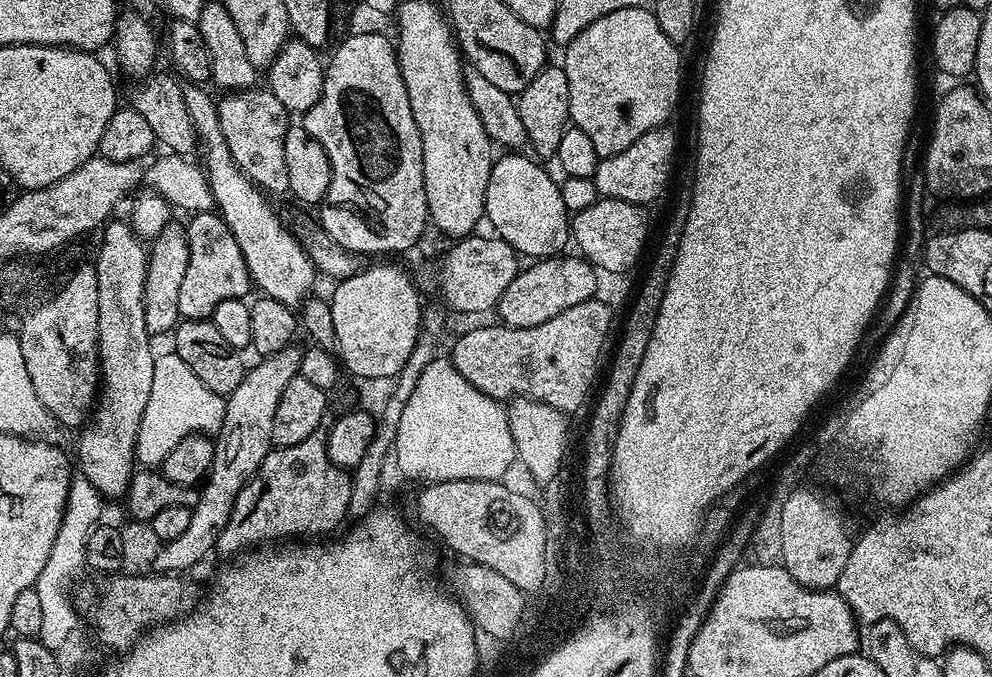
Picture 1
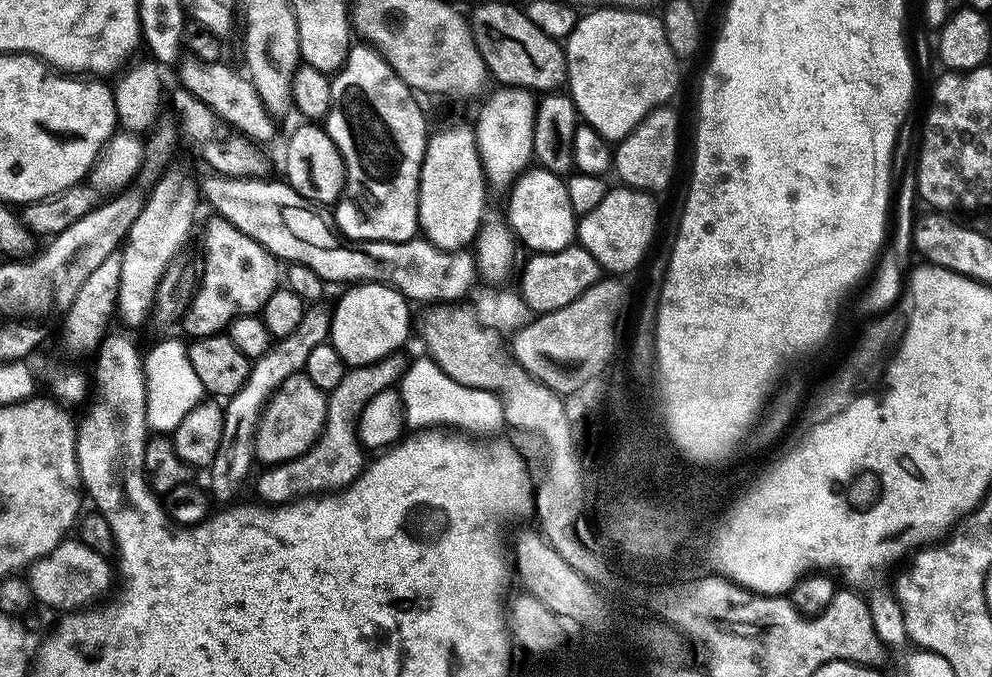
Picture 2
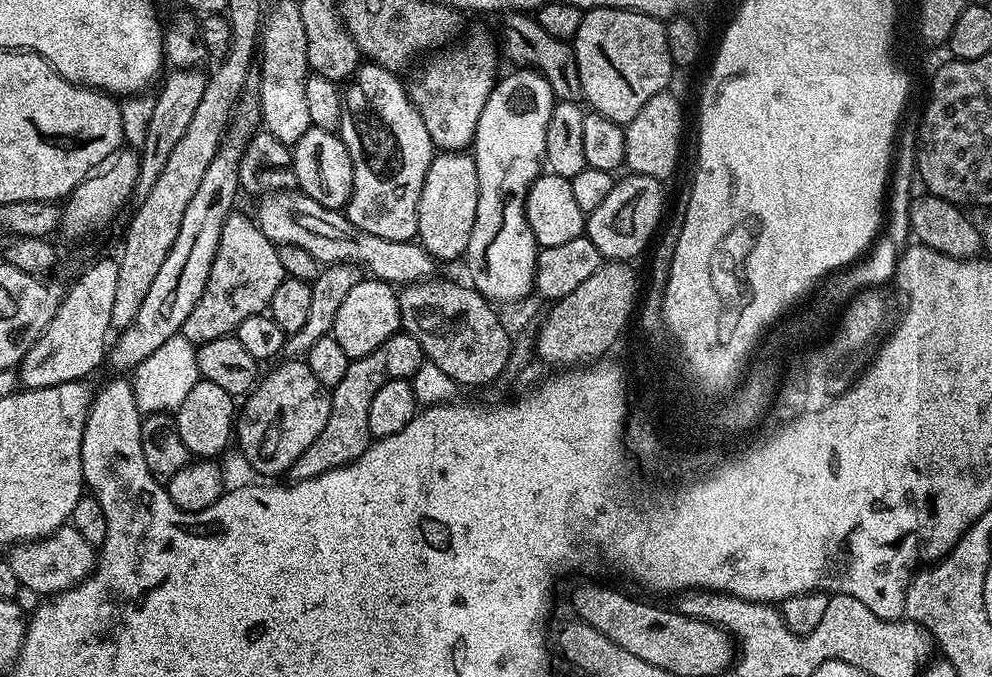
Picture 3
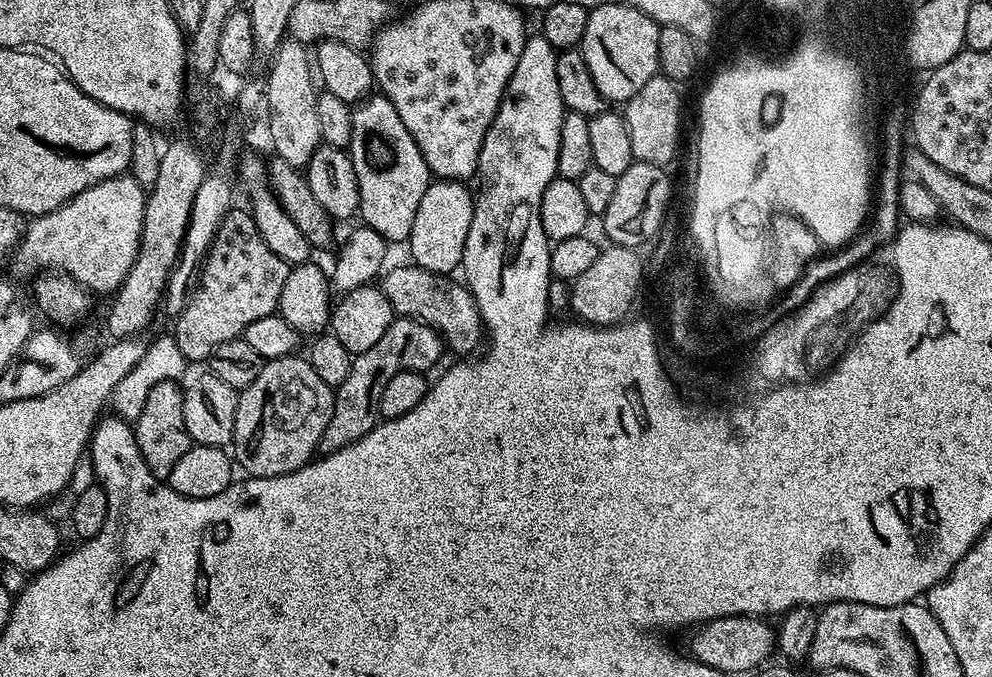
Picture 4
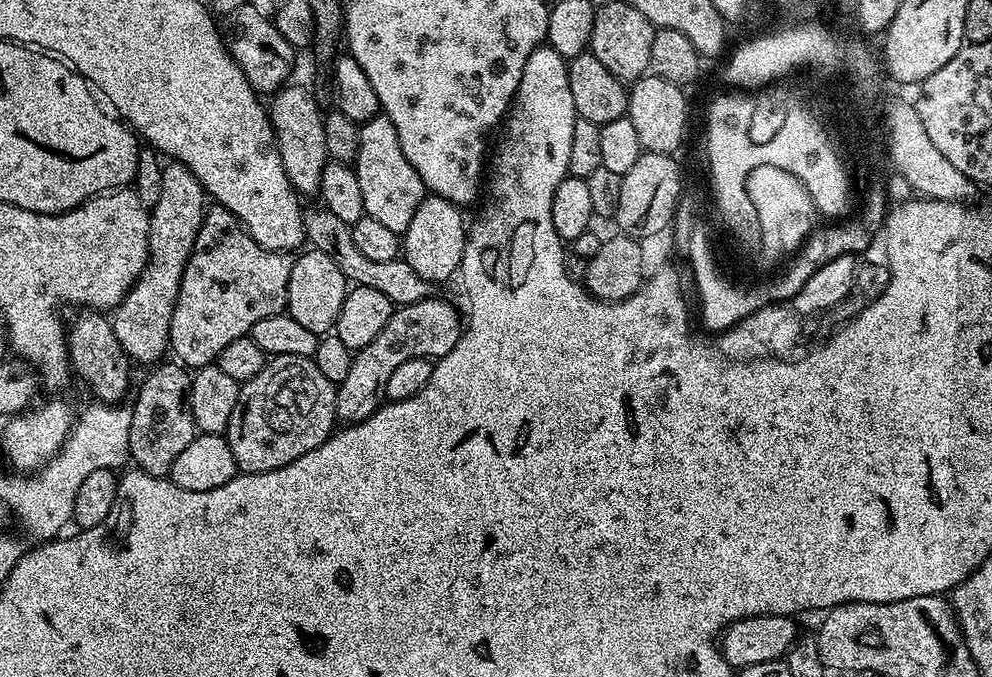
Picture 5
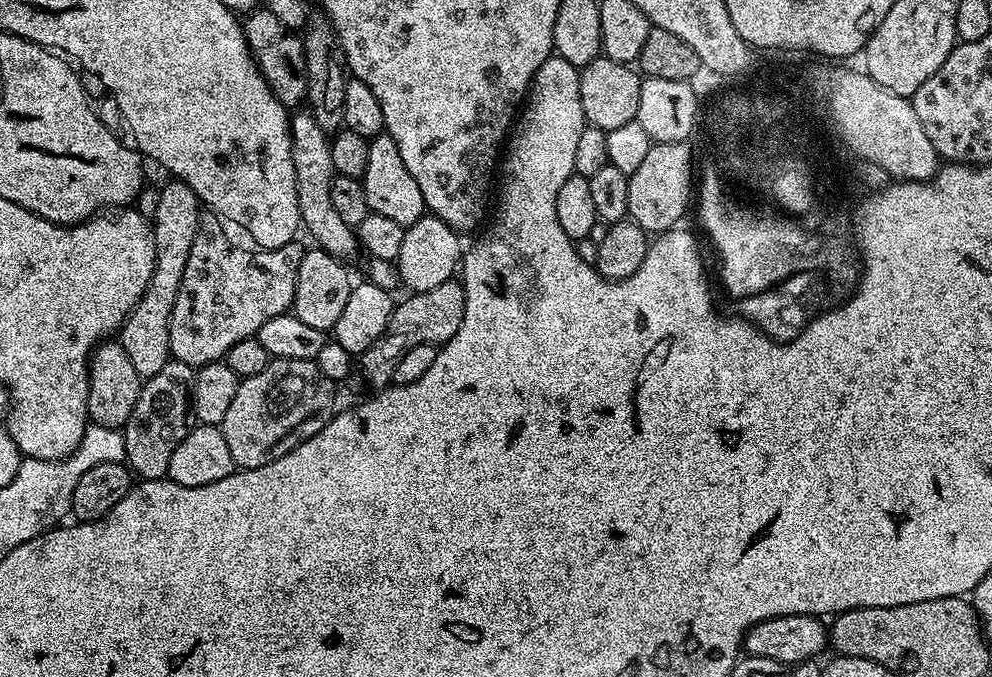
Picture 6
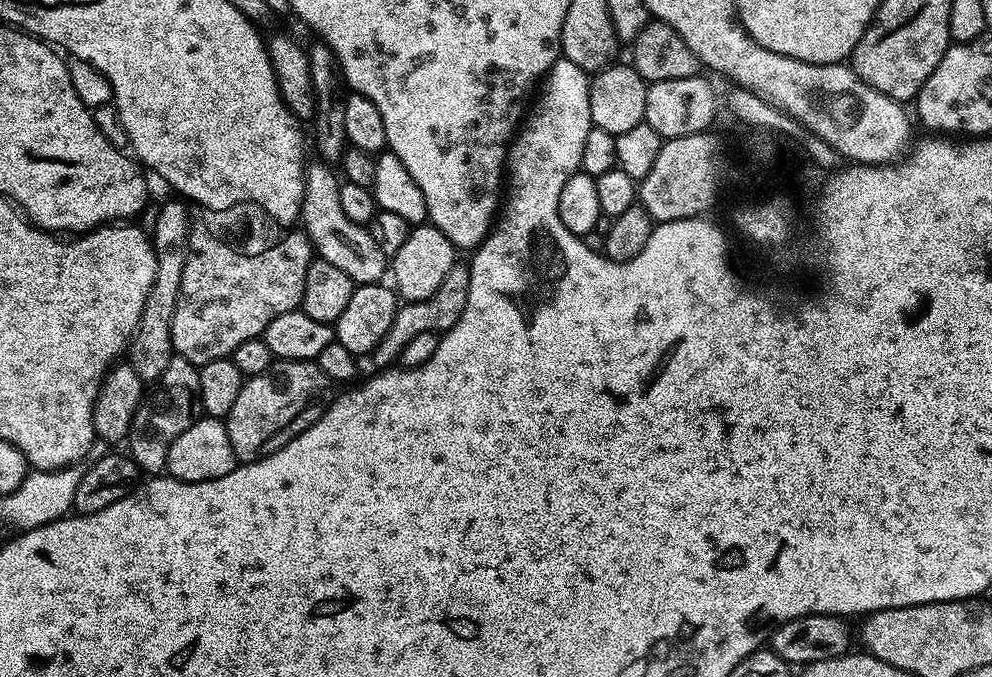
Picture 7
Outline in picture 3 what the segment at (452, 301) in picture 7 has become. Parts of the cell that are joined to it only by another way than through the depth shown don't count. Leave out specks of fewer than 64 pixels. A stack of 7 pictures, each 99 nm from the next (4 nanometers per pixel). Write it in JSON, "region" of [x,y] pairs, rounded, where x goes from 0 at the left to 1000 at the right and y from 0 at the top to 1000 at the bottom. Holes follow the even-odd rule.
{"region":[[[404,487],[393,499],[389,499],[389,505],[381,511],[381,517],[354,533],[349,552],[345,557],[345,564],[341,564],[341,570],[333,575],[335,588],[333,617],[329,617],[329,629],[325,629],[325,641],[321,641],[321,647],[313,653],[304,677],[296,682],[292,694],[293,708],[295,710],[311,709],[321,700],[329,700],[329,694],[343,691],[354,679],[361,678],[376,648],[371,634],[371,623],[373,592],[377,589],[377,582],[381,582],[381,576],[389,570],[389,564],[414,558],[428,532],[423,507],[413,492]]]}

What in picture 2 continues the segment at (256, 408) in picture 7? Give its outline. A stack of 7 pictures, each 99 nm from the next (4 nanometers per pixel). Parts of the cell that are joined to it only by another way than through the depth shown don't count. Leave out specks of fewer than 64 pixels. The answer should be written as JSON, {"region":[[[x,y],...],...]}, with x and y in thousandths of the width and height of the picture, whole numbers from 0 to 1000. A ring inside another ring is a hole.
{"region":[[[298,549],[270,589],[270,598],[262,614],[262,628],[258,632],[258,665],[256,669],[263,687],[283,685],[288,679],[300,677],[319,651],[329,623],[331,588],[328,579],[321,576],[317,564],[305,549]]]}

